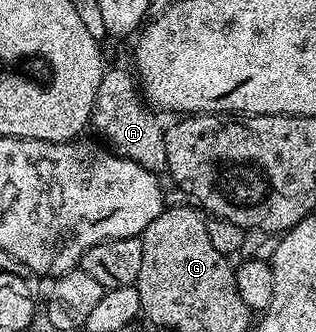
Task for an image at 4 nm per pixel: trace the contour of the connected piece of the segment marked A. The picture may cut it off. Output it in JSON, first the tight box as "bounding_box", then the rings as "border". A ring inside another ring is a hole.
{"bounding_box":[90,68,167,174],"border":[[[120,68],[107,69],[103,73],[90,113],[91,129],[95,130],[99,139],[104,138],[102,140],[105,145],[114,154],[158,174],[166,167],[167,148],[165,129],[156,117],[158,116],[144,105],[131,73],[129,75]]]}

